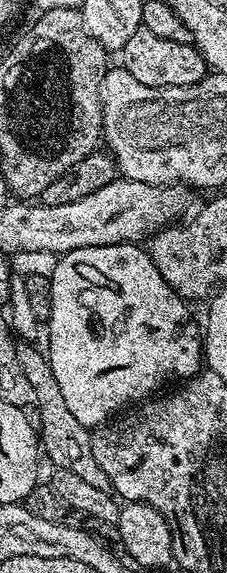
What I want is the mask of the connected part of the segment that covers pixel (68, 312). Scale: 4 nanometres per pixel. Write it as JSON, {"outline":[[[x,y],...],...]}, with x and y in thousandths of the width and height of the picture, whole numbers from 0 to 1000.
{"outline":[[[551,424],[537,428],[454,428],[449,431],[361,431],[304,442],[278,443],[251,454],[229,475],[229,555],[203,562],[211,574],[211,609],[203,621],[220,640],[238,647],[238,661],[256,661],[256,675],[273,682],[273,696],[291,696],[291,710],[344,738],[392,745],[436,745],[507,729],[524,714],[559,716],[639,696],[665,695],[700,672],[758,665],[771,658],[824,661],[859,658],[890,644],[890,588],[846,567],[828,567],[828,539],[806,518],[789,518],[758,506],[749,494],[696,473],[687,461],[670,457],[670,447],[652,443],[648,433],[599,424]]]}

